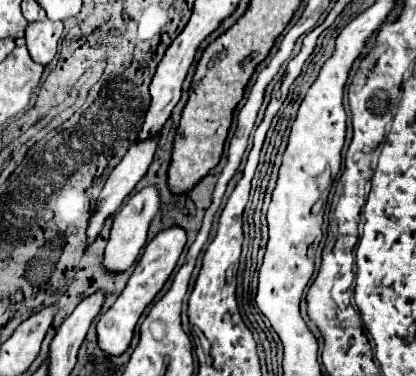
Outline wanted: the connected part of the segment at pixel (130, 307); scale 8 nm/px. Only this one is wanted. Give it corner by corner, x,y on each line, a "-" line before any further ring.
177,225
159,231
153,237
153,241
147,243
121,297
111,305
111,309
105,315
101,315
101,319
97,323
97,341
103,351
107,351
109,355
121,355
129,347
129,341
133,337
133,331
135,331
135,325
137,325
141,313
155,299
155,295
163,289
165,281
171,277
185,243
187,243
187,233
183,227
177,227

